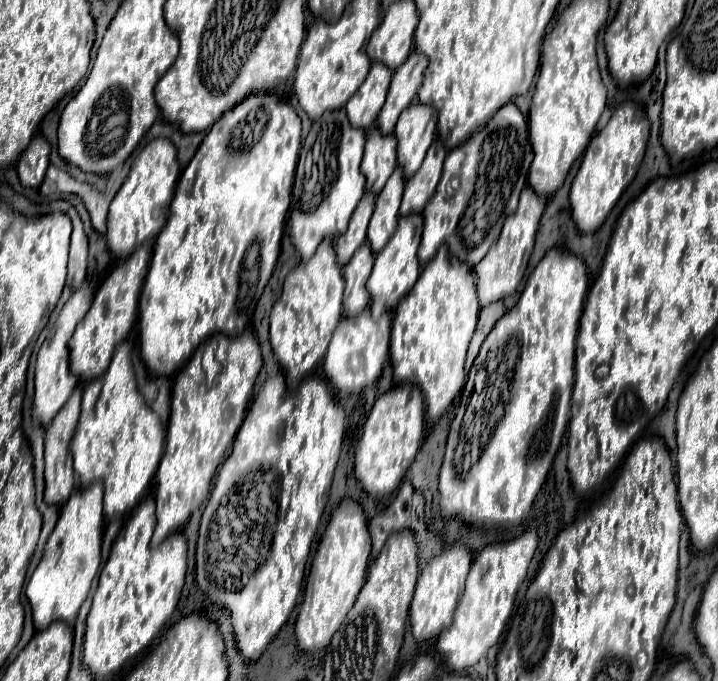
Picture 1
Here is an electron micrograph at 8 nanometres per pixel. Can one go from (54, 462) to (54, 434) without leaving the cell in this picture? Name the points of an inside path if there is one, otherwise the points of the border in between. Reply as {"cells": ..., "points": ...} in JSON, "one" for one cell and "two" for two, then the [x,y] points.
{"cells":"one","points":[[54,449]]}

